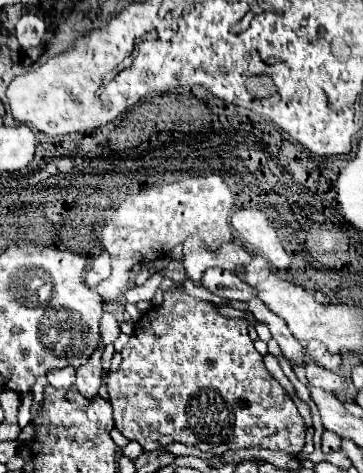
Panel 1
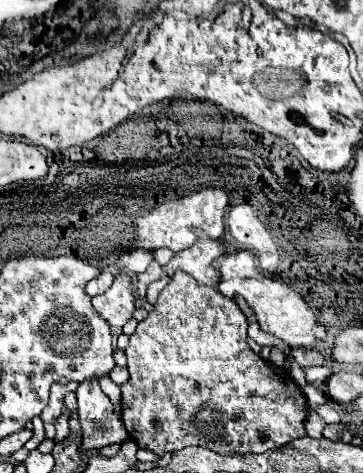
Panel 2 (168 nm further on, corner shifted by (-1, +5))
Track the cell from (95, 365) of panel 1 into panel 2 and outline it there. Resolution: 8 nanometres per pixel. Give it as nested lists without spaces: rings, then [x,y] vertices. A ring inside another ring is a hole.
[[[96,379],[80,383],[76,399],[84,451],[110,443],[122,443],[128,437],[122,417],[114,411],[110,399],[102,393]]]

